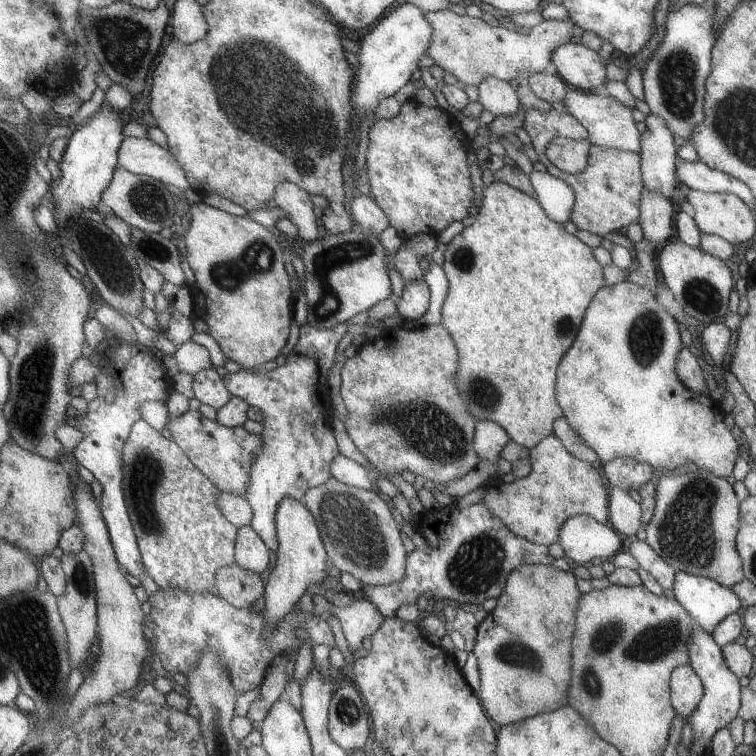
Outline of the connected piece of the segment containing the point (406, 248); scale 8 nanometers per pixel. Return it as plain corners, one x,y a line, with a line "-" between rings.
419,234
404,240
394,256
394,265
404,284
414,280
424,280
425,273
418,259
434,252
437,246
437,236
431,234

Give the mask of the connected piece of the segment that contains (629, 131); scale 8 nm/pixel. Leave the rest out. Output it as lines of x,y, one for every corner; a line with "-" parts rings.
568,90
562,102
568,112
589,131
587,141
592,145
606,147
607,149
618,149
633,151
639,154
640,132
636,128
636,121
632,117
632,108
624,106
614,97
591,94
583,90

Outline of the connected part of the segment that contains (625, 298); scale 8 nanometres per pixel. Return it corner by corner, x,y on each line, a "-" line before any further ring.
622,281
596,294
573,342
574,350
558,366
558,404
572,430
598,455
598,463
618,457
648,462
656,471
672,472
689,464
706,468
720,478
728,478
734,468
738,444
724,424
720,401
709,396
696,396
678,380
674,366
682,348
676,320
660,308
656,298
637,283

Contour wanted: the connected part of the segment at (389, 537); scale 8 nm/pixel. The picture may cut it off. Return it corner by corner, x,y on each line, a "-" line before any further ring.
333,476
324,484
309,489
300,502
305,503
320,527
335,573
348,573
363,585
393,585
406,576
406,550
392,510
376,490
359,489
338,482

